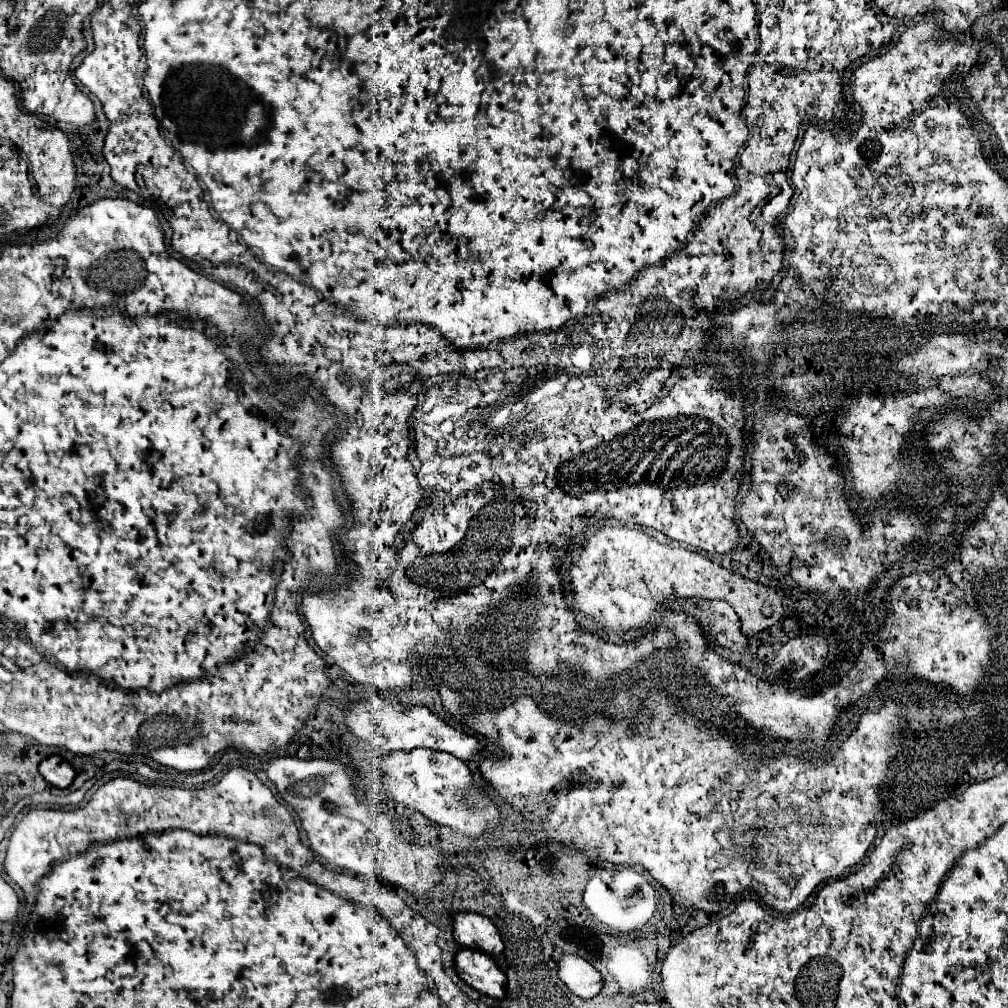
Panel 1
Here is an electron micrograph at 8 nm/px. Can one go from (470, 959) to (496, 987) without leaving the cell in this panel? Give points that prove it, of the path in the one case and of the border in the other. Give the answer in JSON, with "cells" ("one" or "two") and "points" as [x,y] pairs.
{"cells":"one","points":[[471,970],[487,979],[493,987]]}

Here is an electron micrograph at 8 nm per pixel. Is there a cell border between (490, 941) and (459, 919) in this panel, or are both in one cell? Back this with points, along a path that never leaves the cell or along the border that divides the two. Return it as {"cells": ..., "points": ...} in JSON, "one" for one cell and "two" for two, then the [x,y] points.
{"cells":"one","points":[[477,935]]}

